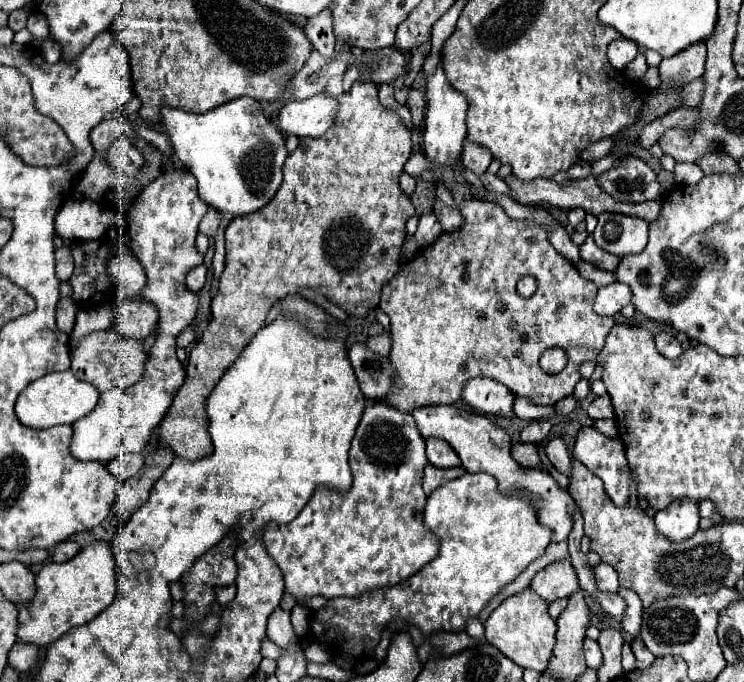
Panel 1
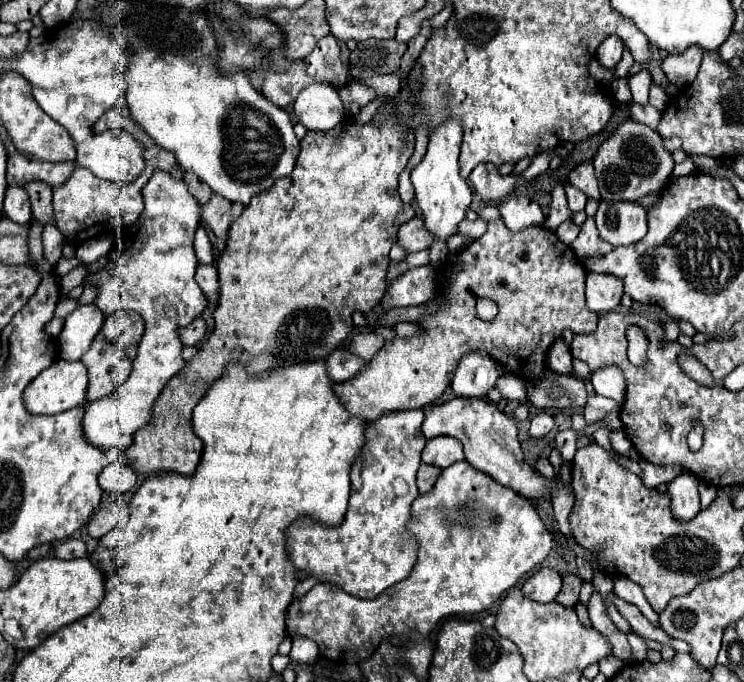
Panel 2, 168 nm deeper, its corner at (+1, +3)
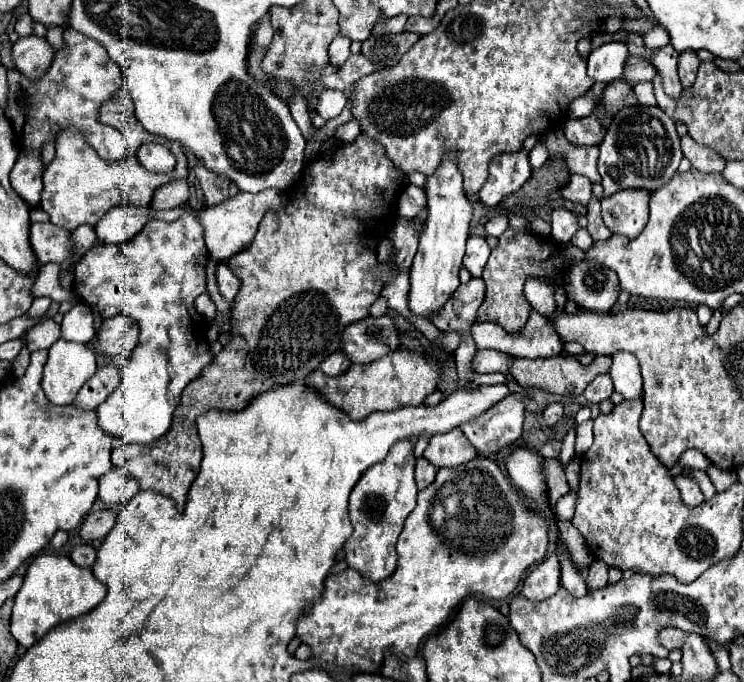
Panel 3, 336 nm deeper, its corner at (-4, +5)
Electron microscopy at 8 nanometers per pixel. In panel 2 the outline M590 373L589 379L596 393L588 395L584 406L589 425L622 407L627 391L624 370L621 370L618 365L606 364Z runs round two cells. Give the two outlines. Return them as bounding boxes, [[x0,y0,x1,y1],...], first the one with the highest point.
[[589,364,627,407],[584,393,617,425]]

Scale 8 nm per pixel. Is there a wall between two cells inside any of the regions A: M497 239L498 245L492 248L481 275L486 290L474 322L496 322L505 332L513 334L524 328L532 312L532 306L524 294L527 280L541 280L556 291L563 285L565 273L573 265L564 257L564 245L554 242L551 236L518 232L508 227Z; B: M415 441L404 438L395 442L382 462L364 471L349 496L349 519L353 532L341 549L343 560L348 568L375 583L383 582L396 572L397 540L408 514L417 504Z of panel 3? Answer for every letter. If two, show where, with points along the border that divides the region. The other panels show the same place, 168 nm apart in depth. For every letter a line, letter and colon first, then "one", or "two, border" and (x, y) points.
A: one
B: one

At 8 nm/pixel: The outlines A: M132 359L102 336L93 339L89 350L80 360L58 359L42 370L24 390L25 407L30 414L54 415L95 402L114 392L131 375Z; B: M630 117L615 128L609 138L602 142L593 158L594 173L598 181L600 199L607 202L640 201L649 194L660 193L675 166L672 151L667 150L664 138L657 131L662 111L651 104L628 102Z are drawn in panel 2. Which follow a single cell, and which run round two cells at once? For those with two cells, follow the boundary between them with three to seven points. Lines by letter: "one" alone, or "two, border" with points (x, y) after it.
A: two, border (81, 359), (87, 370), (88, 377), (86, 393), (84, 395), (86, 402)
B: two, border (630, 116), (634, 121), (653, 126), (656, 129)

